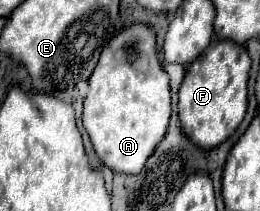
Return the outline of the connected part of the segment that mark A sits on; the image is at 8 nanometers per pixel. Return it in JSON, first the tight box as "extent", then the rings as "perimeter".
{"extent":[83,23,171,173],"perimeter":[[[133,23],[109,41],[97,69],[89,79],[83,127],[89,133],[97,157],[115,173],[139,173],[165,137],[171,117],[169,75],[157,59],[155,33],[143,23]]]}

